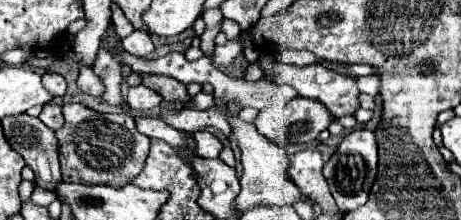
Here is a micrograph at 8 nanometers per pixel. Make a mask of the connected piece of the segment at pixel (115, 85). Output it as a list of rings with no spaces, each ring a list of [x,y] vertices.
[[[99,52],[97,56],[97,64],[93,66],[93,70],[97,72],[97,76],[101,76],[103,84],[105,84],[105,94],[103,100],[113,104],[113,106],[121,106],[121,82],[123,82],[123,64],[119,64],[117,60],[113,60],[113,54],[109,52]]]

